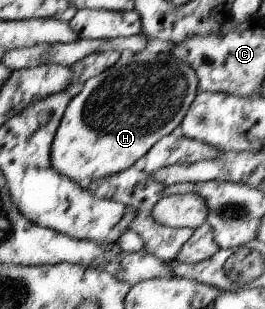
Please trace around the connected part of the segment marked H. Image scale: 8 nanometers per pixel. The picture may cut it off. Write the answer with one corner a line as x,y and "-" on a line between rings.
145,50
136,54
122,51
110,68
86,80
82,90
68,101
51,142
52,168
74,180
81,189
86,189
93,180
139,164
140,158
153,144
178,128
197,91
194,70
172,54
152,54

